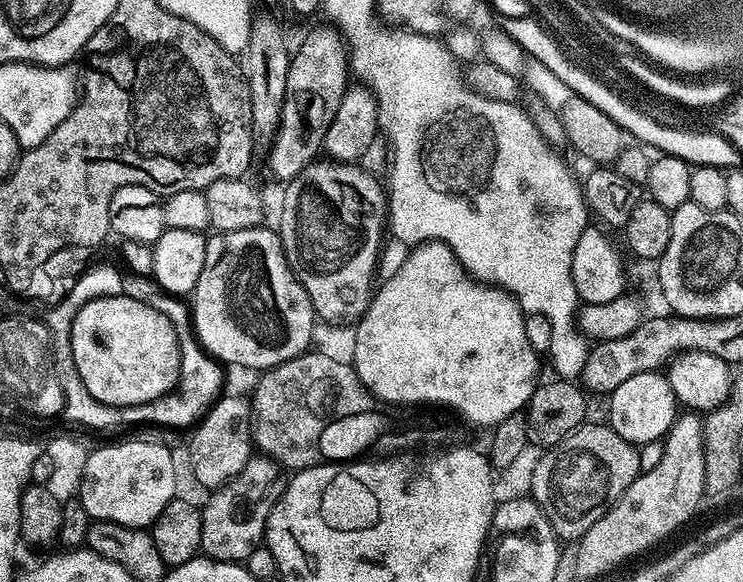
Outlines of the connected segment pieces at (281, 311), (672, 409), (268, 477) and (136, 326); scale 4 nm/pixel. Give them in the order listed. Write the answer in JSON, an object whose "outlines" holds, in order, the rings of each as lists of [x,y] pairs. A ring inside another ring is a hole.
{"outlines":[[[[268,226],[258,228],[247,228],[246,230],[234,230],[233,232],[216,232],[208,236],[206,246],[206,262],[202,262],[202,274],[198,274],[198,282],[190,294],[190,311],[192,313],[192,327],[196,329],[196,339],[204,347],[204,351],[215,358],[221,365],[237,364],[240,368],[256,368],[255,370],[267,370],[286,362],[295,356],[301,356],[303,352],[309,351],[312,340],[312,324],[314,325],[314,313],[312,303],[306,294],[306,290],[300,284],[292,267],[288,265],[287,258],[284,257],[284,247],[280,241],[279,231],[268,229]]],[[[663,371],[644,372],[627,378],[626,382],[607,397],[608,417],[606,423],[626,442],[634,445],[663,441],[678,415],[678,401]]],[[[254,456],[232,480],[215,489],[208,504],[201,509],[201,553],[208,559],[237,563],[261,545],[269,512],[279,496],[279,467],[269,457]],[[277,486],[277,488],[276,488]]],[[[123,294],[114,297],[102,297],[88,301],[74,312],[72,320],[72,337],[74,364],[77,366],[81,382],[86,390],[110,406],[150,403],[160,396],[173,391],[179,374],[180,347],[170,320],[154,306],[138,302]]]]}

